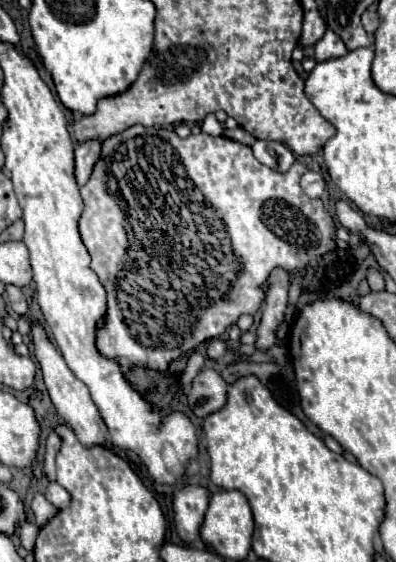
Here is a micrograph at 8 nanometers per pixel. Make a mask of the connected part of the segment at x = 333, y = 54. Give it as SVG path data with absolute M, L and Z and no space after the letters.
M327 30L315 46L315 62L325 62L327 58L339 58L343 54L347 54L347 48L333 30Z

